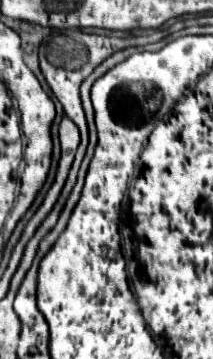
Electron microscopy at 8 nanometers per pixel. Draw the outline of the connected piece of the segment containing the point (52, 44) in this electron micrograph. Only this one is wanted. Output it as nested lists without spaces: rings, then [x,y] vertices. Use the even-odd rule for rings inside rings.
[[[66,30],[66,32],[50,34],[40,44],[40,50],[38,50],[40,70],[42,70],[50,90],[54,92],[54,96],[60,100],[64,114],[80,128],[82,152],[86,150],[86,144],[88,144],[88,126],[86,126],[86,118],[82,116],[82,104],[80,104],[80,84],[82,84],[82,80],[104,58],[108,58],[114,50],[122,50],[126,46],[144,46],[144,44],[150,44],[150,42],[158,42],[162,36],[166,36],[162,30],[154,30],[152,34],[130,36],[130,38],[114,38],[114,36],[102,36],[102,34],[86,34],[86,32],[80,32],[80,30]],[[68,68],[74,68],[74,70],[68,70]]]

